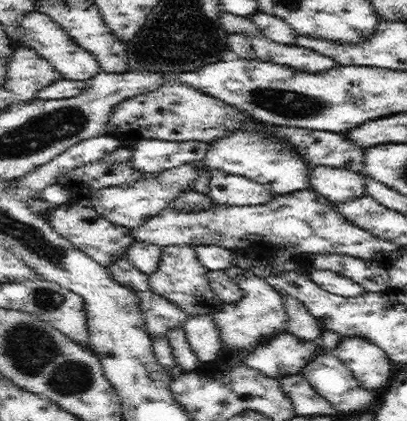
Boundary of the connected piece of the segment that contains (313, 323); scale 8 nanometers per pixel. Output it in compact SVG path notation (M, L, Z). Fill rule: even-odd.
M285 293L284 299L290 313L290 332L306 341L320 341L325 329L321 319L313 316L300 298Z

